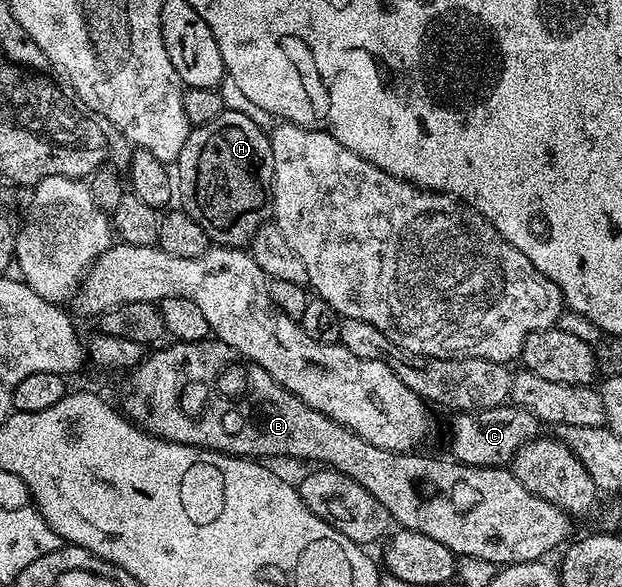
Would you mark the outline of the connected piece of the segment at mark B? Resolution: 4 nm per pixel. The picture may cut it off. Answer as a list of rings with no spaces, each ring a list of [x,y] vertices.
[[[216,338],[200,340],[199,342],[166,343],[164,346],[150,351],[145,359],[136,368],[132,369],[131,375],[128,375],[131,377],[127,380],[131,386],[125,386],[121,390],[120,411],[124,412],[130,420],[144,428],[146,432],[157,436],[160,440],[170,440],[176,444],[196,444],[199,448],[209,448],[213,452],[223,452],[231,456],[243,456],[246,458],[294,456],[297,460],[314,460],[314,465],[317,466],[331,467],[337,472],[347,474],[347,478],[357,480],[359,486],[367,489],[376,498],[377,503],[385,509],[388,519],[392,523],[394,520],[397,526],[401,528],[406,528],[412,532],[422,532],[423,534],[427,534],[427,538],[435,538],[435,542],[443,542],[443,546],[447,546],[447,550],[451,550],[453,555],[458,558],[470,556],[473,560],[486,560],[489,564],[497,564],[493,566],[522,564],[523,562],[531,562],[532,560],[545,560],[548,557],[548,552],[555,551],[557,547],[560,549],[574,535],[574,533],[572,534],[574,521],[571,519],[569,513],[563,511],[559,506],[555,506],[551,502],[547,502],[543,498],[531,494],[531,490],[527,490],[523,486],[523,482],[519,482],[519,478],[515,478],[515,474],[508,467],[494,466],[492,468],[480,468],[474,464],[461,464],[458,460],[452,458],[440,460],[437,456],[417,456],[421,454],[418,454],[416,451],[392,452],[391,450],[376,448],[363,438],[359,438],[359,434],[355,434],[349,428],[345,428],[339,422],[335,422],[327,414],[323,414],[319,410],[307,406],[307,402],[303,402],[303,398],[299,398],[295,394],[291,394],[291,390],[279,386],[279,382],[275,382],[275,378],[271,378],[271,374],[267,374],[267,370],[263,370],[263,366],[248,362],[236,362],[237,364],[233,364],[233,360],[235,361],[233,348]]]

